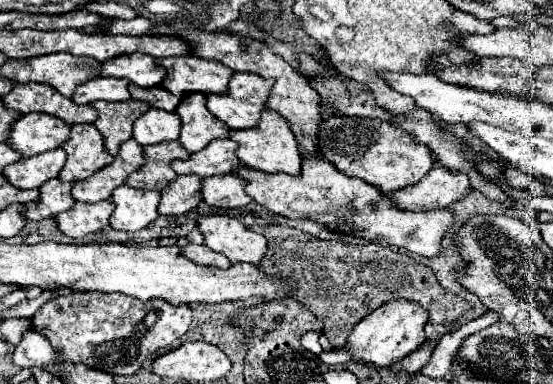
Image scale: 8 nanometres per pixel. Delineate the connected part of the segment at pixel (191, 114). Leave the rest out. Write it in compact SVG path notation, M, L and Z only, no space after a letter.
M202 93L184 95L174 113L182 121L178 141L190 153L202 151L210 141L228 135L228 127L206 109L206 95Z

